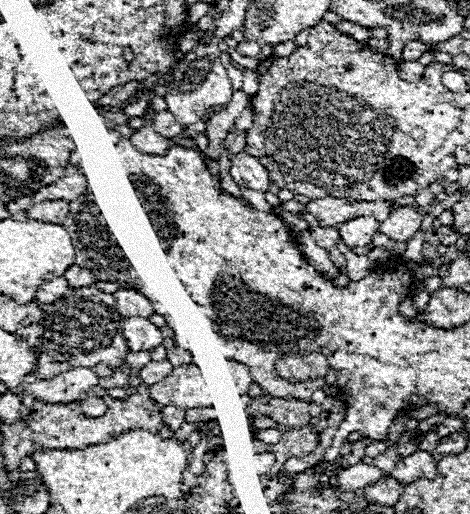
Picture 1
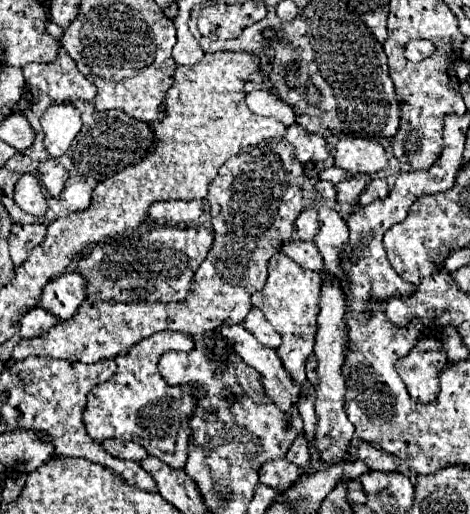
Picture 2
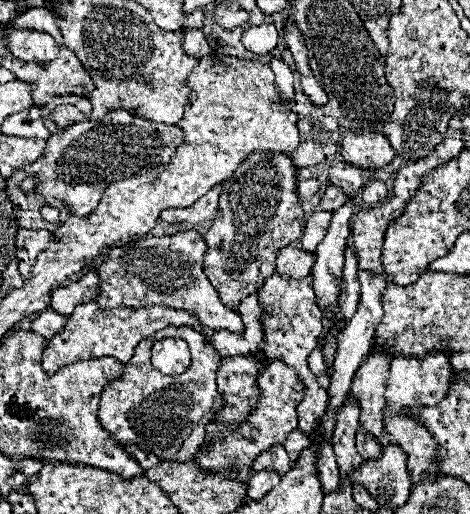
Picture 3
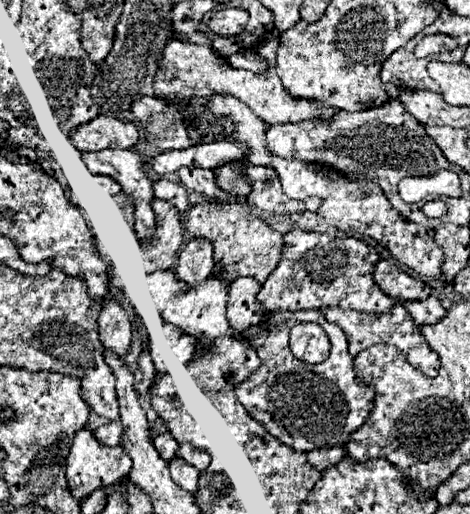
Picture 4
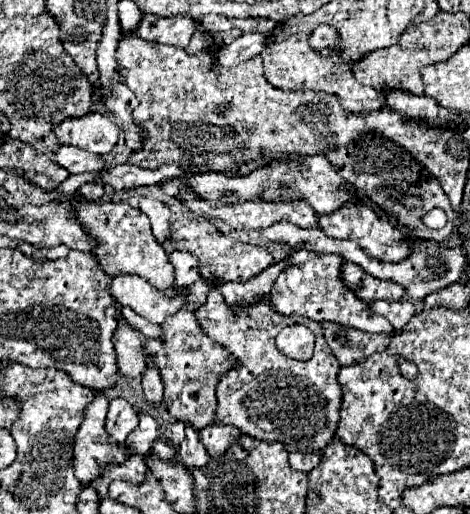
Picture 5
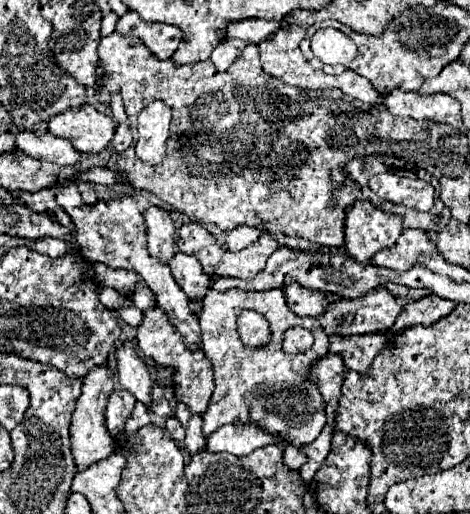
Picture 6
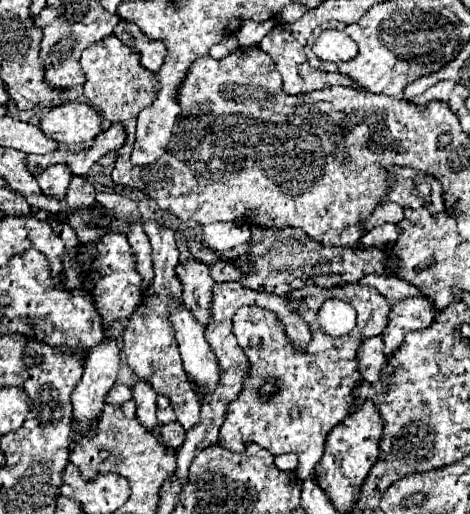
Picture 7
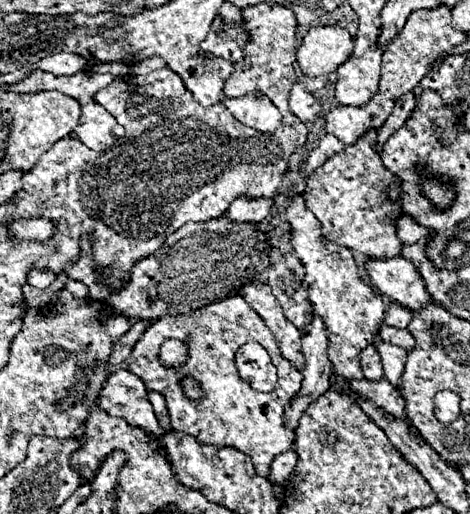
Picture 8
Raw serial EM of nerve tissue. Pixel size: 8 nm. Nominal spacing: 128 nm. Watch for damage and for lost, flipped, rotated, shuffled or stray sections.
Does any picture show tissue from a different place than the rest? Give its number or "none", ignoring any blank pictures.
1

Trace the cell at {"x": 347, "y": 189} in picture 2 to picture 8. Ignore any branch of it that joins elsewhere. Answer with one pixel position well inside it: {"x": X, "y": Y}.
{"x": 352, "y": 312}

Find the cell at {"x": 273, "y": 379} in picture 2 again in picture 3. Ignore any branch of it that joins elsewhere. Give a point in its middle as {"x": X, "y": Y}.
{"x": 148, "y": 272}

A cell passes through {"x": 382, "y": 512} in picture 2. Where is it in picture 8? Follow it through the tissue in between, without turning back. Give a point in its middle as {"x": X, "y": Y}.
{"x": 399, "y": 279}

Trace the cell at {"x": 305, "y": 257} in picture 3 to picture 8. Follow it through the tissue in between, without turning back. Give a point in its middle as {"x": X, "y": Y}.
{"x": 286, "y": 278}

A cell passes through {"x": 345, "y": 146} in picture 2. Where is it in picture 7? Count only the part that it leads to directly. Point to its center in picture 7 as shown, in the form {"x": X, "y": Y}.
{"x": 69, "y": 123}

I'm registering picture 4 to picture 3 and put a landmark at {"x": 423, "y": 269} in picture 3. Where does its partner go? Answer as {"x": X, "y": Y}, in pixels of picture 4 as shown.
{"x": 39, "y": 273}

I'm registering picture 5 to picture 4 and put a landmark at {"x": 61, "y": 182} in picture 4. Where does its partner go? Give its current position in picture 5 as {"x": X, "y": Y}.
{"x": 67, "y": 179}

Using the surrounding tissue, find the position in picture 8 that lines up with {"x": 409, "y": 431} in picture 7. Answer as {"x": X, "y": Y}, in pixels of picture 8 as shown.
{"x": 161, "y": 492}

